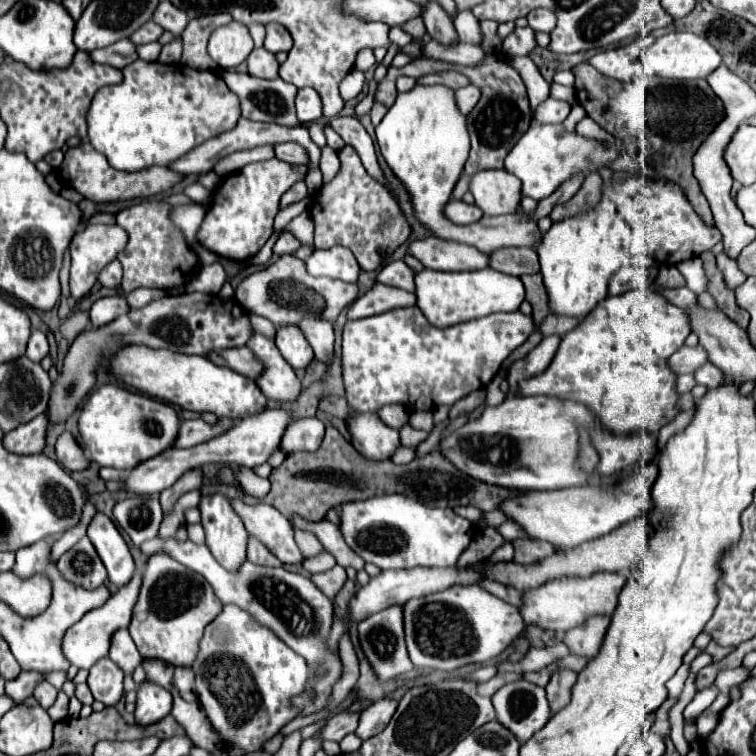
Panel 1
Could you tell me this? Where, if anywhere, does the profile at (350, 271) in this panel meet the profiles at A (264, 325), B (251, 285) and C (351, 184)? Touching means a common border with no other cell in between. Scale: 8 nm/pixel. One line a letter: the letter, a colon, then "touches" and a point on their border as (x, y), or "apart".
A: apart
B: touches (327, 276)
C: touches (343, 246)

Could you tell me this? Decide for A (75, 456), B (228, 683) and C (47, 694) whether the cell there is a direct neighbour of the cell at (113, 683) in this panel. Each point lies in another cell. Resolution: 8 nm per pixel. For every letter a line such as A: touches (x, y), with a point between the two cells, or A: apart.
A: apart
B: apart
C: apart

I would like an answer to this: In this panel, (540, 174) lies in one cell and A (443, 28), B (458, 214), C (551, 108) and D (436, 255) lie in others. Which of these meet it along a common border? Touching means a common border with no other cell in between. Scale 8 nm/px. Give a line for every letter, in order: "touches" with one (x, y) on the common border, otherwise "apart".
A: apart
B: apart
C: touches (546, 123)
D: apart

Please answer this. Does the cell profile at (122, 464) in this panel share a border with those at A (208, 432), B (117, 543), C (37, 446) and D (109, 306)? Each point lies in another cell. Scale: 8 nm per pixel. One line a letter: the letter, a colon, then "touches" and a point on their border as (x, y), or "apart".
A: touches (178, 431)
B: apart
C: apart
D: apart

